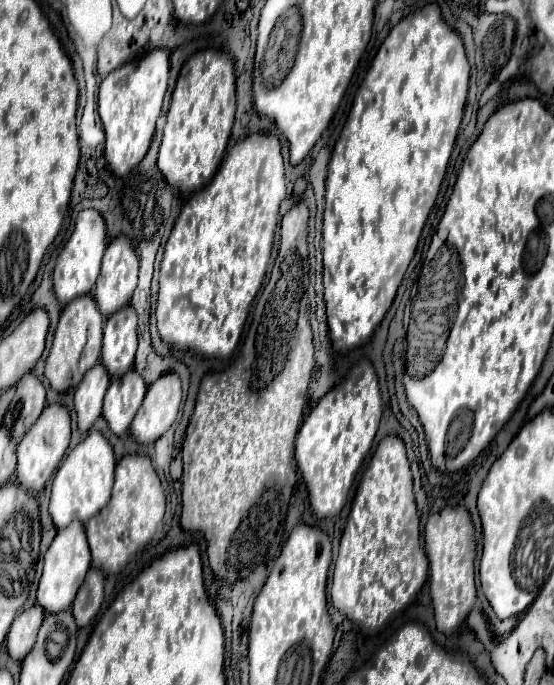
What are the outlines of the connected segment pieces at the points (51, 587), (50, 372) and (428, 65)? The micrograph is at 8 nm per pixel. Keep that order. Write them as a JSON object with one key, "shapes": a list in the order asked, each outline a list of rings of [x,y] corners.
{"shapes":[[[[74,521],[74,523],[70,523],[68,527],[60,529],[56,533],[52,545],[48,547],[48,551],[44,555],[44,569],[42,569],[42,577],[40,577],[40,583],[38,583],[36,603],[46,613],[70,609],[74,595],[76,595],[78,587],[82,585],[82,579],[84,579],[88,567],[90,567],[90,549],[88,549],[88,543],[86,543],[84,525]]],[[[82,295],[74,299],[74,303],[68,303],[62,313],[60,321],[54,333],[52,349],[46,361],[46,379],[50,381],[50,387],[54,391],[64,393],[66,389],[80,383],[82,375],[94,367],[94,363],[100,357],[102,347],[102,327],[104,327],[104,315],[98,311],[98,305],[92,295]]],[[[430,3],[390,29],[356,93],[328,165],[323,214],[324,301],[336,351],[368,341],[396,297],[446,175],[464,113],[469,73],[460,35],[446,27],[438,5]]]]}

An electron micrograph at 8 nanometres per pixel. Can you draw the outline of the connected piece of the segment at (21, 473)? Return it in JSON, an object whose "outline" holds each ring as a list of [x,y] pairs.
{"outline":[[[48,405],[42,415],[38,417],[38,421],[26,429],[26,435],[22,437],[22,441],[18,443],[16,479],[22,487],[40,493],[46,485],[46,481],[50,479],[50,475],[56,471],[56,467],[60,465],[66,449],[70,443],[70,413],[64,405]]]}

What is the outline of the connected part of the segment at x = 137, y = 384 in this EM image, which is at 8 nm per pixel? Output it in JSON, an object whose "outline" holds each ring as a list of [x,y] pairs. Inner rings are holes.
{"outline":[[[134,369],[122,377],[112,379],[104,397],[102,417],[108,421],[108,427],[114,435],[122,435],[130,427],[146,389],[148,387],[142,375],[138,375]]]}

